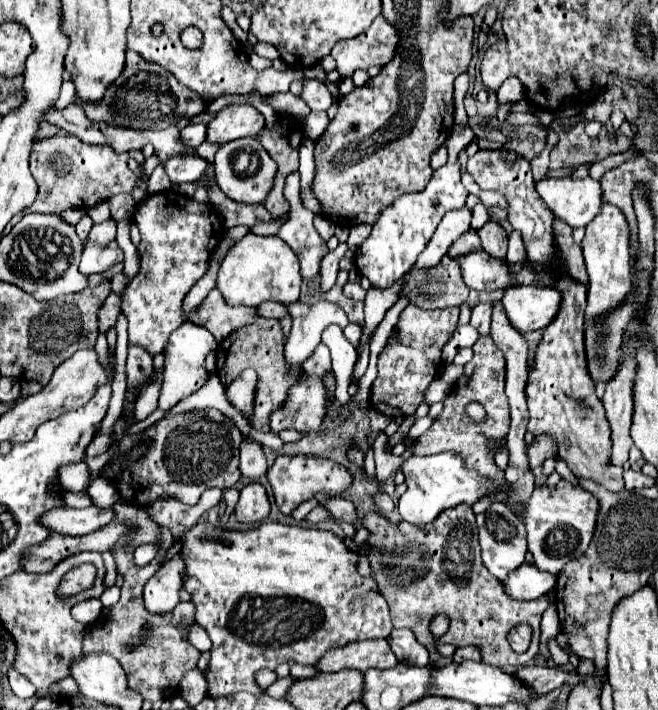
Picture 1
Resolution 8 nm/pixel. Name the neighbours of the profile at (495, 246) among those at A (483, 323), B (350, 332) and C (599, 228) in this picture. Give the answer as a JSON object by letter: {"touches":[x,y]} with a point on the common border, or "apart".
{"A":"apart","B":"apart","C":"apart"}

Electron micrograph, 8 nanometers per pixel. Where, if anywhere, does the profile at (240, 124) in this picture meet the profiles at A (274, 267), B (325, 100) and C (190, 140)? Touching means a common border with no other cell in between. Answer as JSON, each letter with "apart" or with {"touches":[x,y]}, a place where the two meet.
{"A":"apart","B":"apart","C":{"touches":[205,132]}}

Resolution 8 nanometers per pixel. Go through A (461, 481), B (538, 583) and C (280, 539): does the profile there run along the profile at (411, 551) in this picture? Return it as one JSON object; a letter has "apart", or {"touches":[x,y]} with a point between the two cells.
{"A":{"touches":[436,516]},"B":{"touches":[516,599]},"C":{"touches":[385,600]}}

